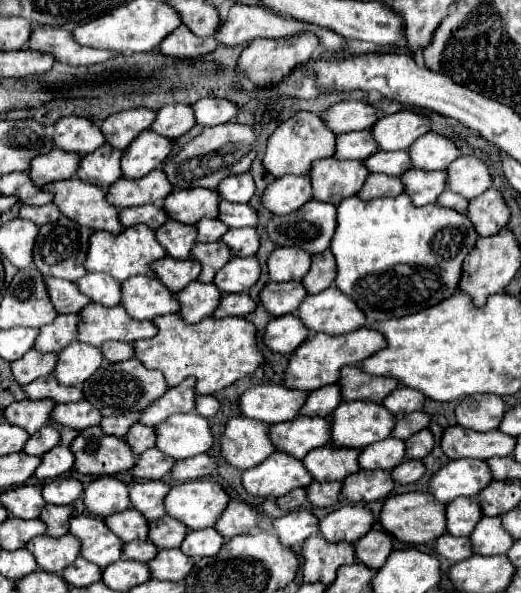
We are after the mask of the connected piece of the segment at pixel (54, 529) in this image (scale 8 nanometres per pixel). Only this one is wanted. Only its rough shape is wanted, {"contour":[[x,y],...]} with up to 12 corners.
{"contour":[[45,506],[49,536],[65,536],[73,506]]}

